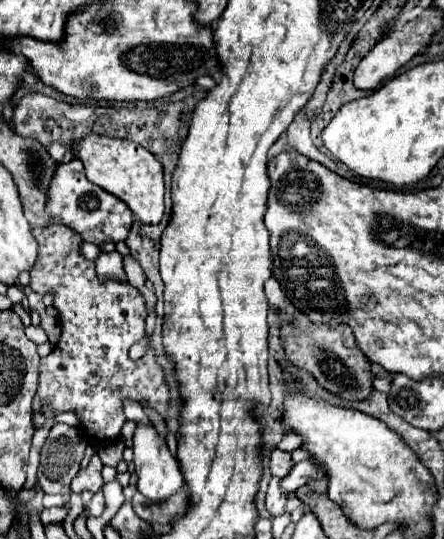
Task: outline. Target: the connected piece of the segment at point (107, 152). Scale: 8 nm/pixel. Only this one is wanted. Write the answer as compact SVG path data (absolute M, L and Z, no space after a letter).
M88 135L74 145L74 157L84 163L86 177L102 187L104 191L116 195L124 201L130 211L146 225L158 225L164 215L164 179L162 163L140 145L134 145L128 139L112 139L102 135Z

